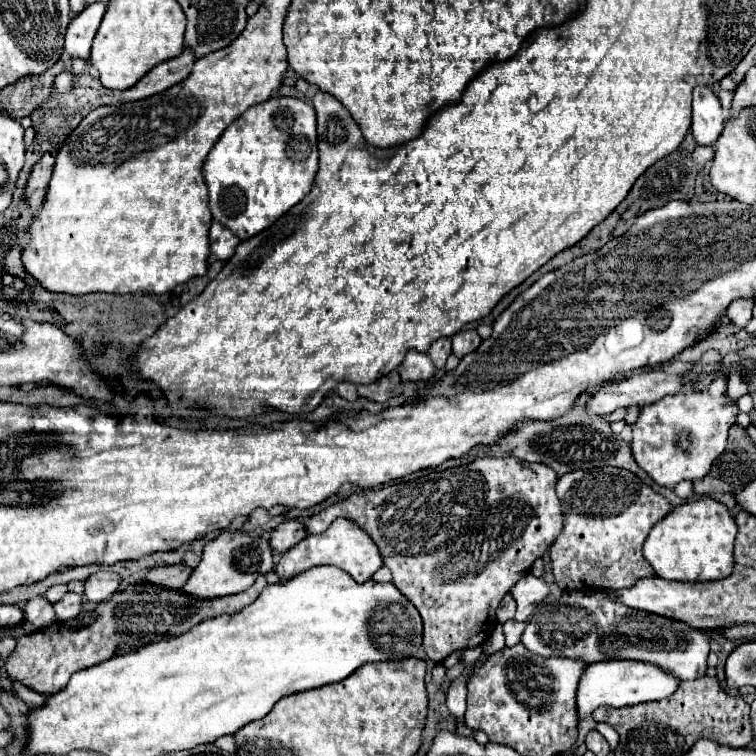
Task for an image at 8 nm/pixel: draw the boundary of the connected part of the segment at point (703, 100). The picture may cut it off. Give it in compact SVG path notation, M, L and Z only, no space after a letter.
M708 85L694 87L694 103L692 103L692 137L698 145L712 145L722 135L724 111L720 99Z

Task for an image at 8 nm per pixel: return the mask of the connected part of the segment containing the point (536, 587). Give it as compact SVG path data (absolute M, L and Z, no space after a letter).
M526 573L516 585L514 589L510 591L516 599L516 619L518 621L526 621L530 617L530 613L534 611L536 605L540 605L544 601L544 597L550 593L548 585L538 579L538 577L532 577L532 573Z

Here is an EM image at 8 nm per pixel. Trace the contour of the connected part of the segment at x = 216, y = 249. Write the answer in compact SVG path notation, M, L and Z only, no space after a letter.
M212 221L212 227L210 227L210 253L212 253L212 257L216 257L220 261L228 261L234 255L234 249L238 243L240 243L240 239L232 231L222 227L218 221Z

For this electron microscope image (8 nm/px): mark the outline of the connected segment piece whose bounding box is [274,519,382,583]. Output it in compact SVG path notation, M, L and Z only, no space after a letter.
M336 519L324 533L320 535L308 535L302 543L292 547L282 555L282 559L276 565L276 573L282 581L288 581L312 567L320 565L332 565L342 571L346 571L356 583L368 581L380 567L382 567L382 557L378 555L378 547L374 547L374 541L368 539L368 535L356 527L356 523L350 523L346 519Z

